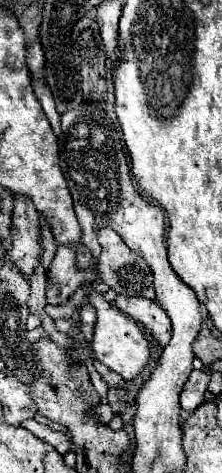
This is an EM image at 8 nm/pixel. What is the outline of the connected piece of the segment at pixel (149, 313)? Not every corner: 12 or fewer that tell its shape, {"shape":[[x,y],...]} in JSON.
{"shape":[[119,294],[115,306],[141,322],[161,346],[171,338],[171,320],[159,302]]}

